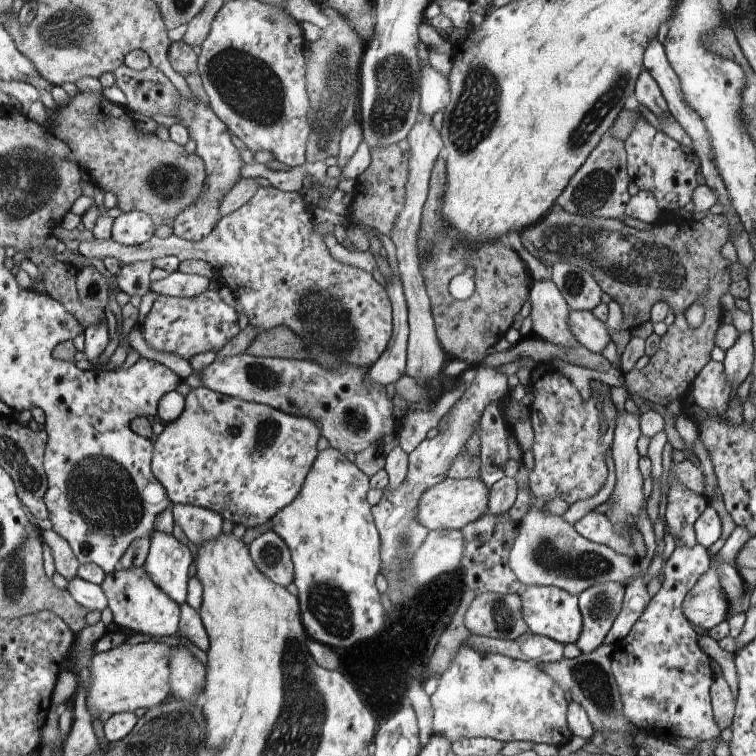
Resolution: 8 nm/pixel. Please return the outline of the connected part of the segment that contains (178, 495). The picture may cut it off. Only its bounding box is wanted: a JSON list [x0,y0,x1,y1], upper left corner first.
[152,386,321,528]

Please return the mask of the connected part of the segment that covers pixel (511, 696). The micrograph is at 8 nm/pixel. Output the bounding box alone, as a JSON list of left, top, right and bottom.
[430,643,573,749]

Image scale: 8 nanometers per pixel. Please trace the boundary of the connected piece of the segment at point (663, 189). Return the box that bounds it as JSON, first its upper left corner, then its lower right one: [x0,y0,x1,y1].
[626,118,700,216]

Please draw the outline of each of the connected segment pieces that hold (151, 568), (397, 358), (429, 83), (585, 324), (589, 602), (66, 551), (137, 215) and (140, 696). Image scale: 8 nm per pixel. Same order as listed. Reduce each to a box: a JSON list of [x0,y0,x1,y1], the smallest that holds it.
[[144,531,194,605],[365,272,410,388],[421,62,451,116],[569,310,611,354],[576,581,626,654],[43,528,80,581],[112,211,156,246],[85,640,173,718]]

